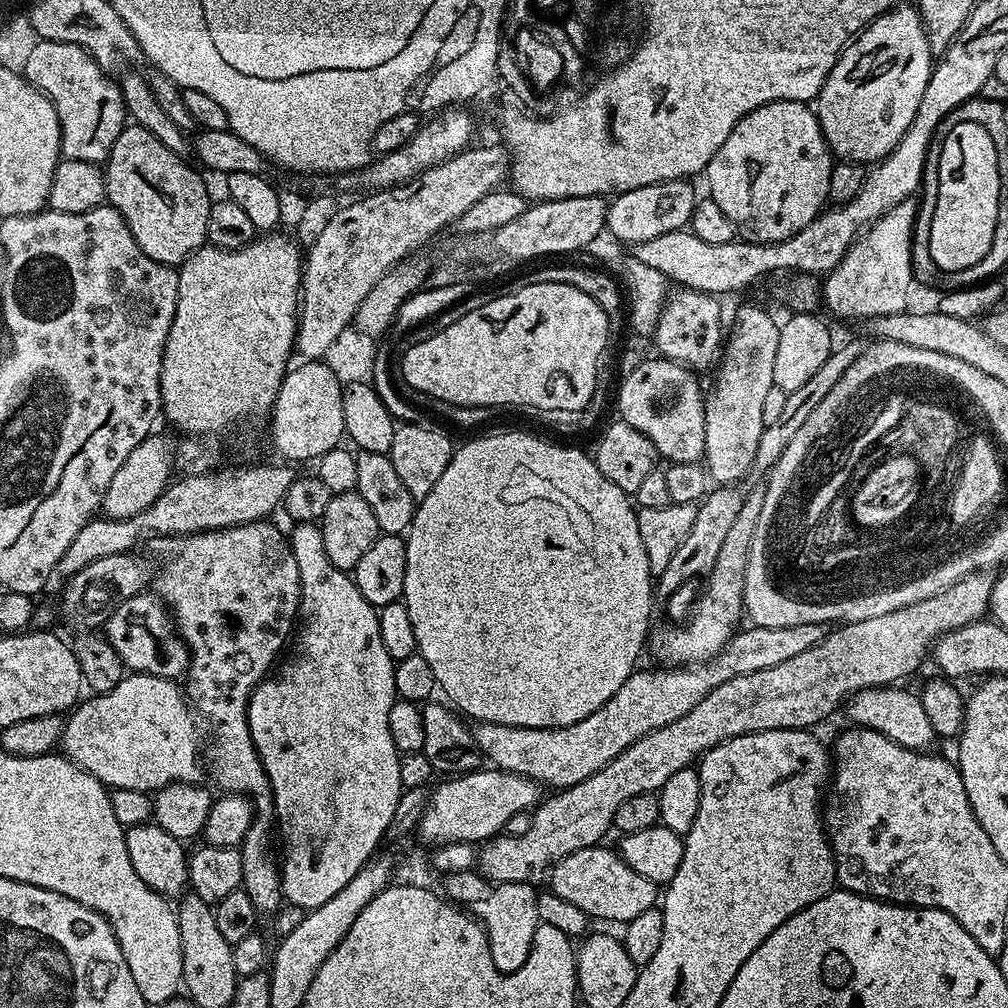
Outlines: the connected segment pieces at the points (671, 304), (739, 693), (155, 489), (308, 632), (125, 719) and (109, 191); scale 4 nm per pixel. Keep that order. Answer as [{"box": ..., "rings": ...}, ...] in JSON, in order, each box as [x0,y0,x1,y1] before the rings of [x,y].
[{"box":[654,288,722,369],"rings":[[[680,288],[665,299],[656,323],[654,341],[661,357],[682,364],[686,368],[711,369],[722,351],[722,328],[720,332],[720,304],[715,295],[695,292],[693,288]]]},{"box":[478,571,993,885],"rings":[[[987,571],[971,572],[966,578],[954,582],[954,586],[942,590],[942,594],[934,594],[934,598],[914,602],[914,606],[902,606],[902,610],[893,610],[891,614],[882,614],[879,618],[870,618],[866,622],[833,627],[822,642],[810,646],[810,650],[802,650],[802,654],[781,662],[779,666],[754,670],[750,674],[730,678],[730,682],[722,682],[722,686],[710,690],[710,694],[706,694],[706,698],[702,698],[702,702],[698,702],[698,706],[694,706],[690,714],[682,714],[678,722],[670,722],[670,726],[662,726],[638,738],[634,746],[626,746],[626,750],[622,750],[622,754],[618,754],[614,762],[602,766],[602,770],[590,774],[590,778],[569,788],[559,789],[549,800],[548,797],[541,799],[531,813],[532,821],[526,834],[519,834],[518,837],[507,834],[492,837],[478,852],[480,875],[497,885],[504,883],[535,885],[536,880],[543,881],[549,875],[553,864],[574,854],[574,850],[597,847],[603,841],[600,839],[610,832],[614,814],[618,814],[618,806],[622,806],[626,798],[634,798],[634,794],[643,792],[659,792],[666,778],[672,777],[678,770],[693,767],[700,757],[714,746],[730,738],[766,730],[783,728],[812,730],[815,729],[815,724],[822,723],[840,703],[841,707],[845,701],[863,688],[899,685],[911,672],[919,670],[924,656],[926,660],[932,645],[941,636],[967,624],[973,624],[976,620],[985,619],[992,602],[993,583],[993,577]]]},{"box":[102,434,176,520],"rings":[[[153,434],[147,436],[142,442],[138,442],[138,446],[130,450],[126,462],[118,466],[118,474],[114,474],[114,479],[106,489],[102,508],[107,519],[125,520],[142,514],[142,510],[150,507],[168,487],[174,476],[175,463],[176,444],[170,437]]]},{"box":[248,523,401,910],"rings":[[[319,523],[315,524],[298,524],[291,525],[290,543],[294,550],[294,562],[298,562],[298,570],[300,571],[300,611],[298,613],[299,627],[304,629],[295,637],[296,652],[289,651],[283,657],[282,663],[271,674],[264,677],[260,681],[260,685],[252,692],[252,697],[248,700],[248,725],[250,726],[250,738],[254,742],[254,750],[258,754],[258,758],[264,767],[264,773],[268,775],[268,781],[272,787],[272,807],[274,809],[274,820],[278,825],[278,840],[284,843],[284,856],[282,852],[282,863],[280,864],[280,891],[283,899],[288,900],[294,907],[299,910],[311,910],[322,906],[322,902],[330,902],[330,898],[334,898],[334,894],[338,894],[338,890],[342,890],[342,886],[346,886],[346,882],[350,882],[350,878],[354,878],[354,874],[358,874],[358,870],[362,870],[362,866],[367,860],[373,859],[377,855],[378,849],[376,847],[380,844],[380,839],[385,839],[388,836],[388,827],[394,818],[394,810],[398,810],[398,798],[401,794],[400,779],[398,778],[398,766],[400,765],[401,753],[396,751],[394,746],[394,738],[390,738],[390,706],[394,706],[394,702],[398,698],[394,690],[394,670],[395,663],[390,658],[390,654],[386,654],[386,645],[382,643],[382,634],[378,634],[378,610],[370,602],[366,602],[366,598],[362,598],[362,590],[358,590],[355,579],[349,573],[338,570],[338,566],[334,566],[334,562],[330,562],[330,557],[326,555],[326,542],[322,542],[322,530]]]},{"box":[59,672,206,794],"rings":[[[133,672],[125,675],[114,690],[89,695],[89,700],[81,699],[63,721],[59,740],[63,755],[101,780],[109,789],[142,790],[155,794],[167,784],[201,783],[205,779],[206,768],[202,763],[200,732],[196,729],[198,720],[186,699],[185,689],[178,685],[176,680]]]},{"box":[103,122,213,264],"rings":[[[132,122],[118,134],[103,165],[107,203],[122,214],[134,242],[159,264],[183,264],[193,252],[205,247],[208,239],[206,218],[210,218],[213,197],[208,196],[203,178],[186,160]]]}]

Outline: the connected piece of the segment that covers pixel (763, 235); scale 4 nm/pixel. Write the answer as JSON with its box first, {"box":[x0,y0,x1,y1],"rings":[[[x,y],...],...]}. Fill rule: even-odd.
{"box":[706,100,833,244],"rings":[[[779,100],[778,102],[770,102],[766,106],[758,106],[758,110],[742,117],[734,126],[734,130],[730,130],[730,138],[726,138],[726,142],[722,142],[722,146],[718,146],[718,154],[714,154],[714,158],[710,158],[706,169],[706,177],[708,176],[707,195],[714,202],[718,202],[718,210],[722,210],[722,214],[726,214],[726,218],[730,218],[730,222],[736,227],[737,233],[743,239],[752,244],[777,244],[794,234],[798,234],[798,230],[802,230],[802,226],[810,226],[810,222],[814,222],[814,218],[825,211],[826,205],[829,203],[828,191],[830,190],[830,174],[833,163],[832,150],[824,140],[816,113],[805,101]]]}

